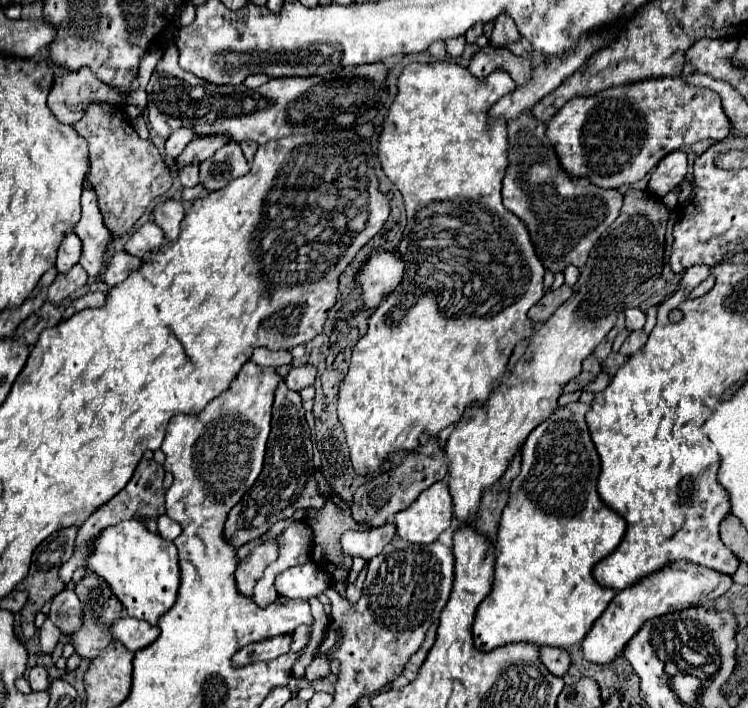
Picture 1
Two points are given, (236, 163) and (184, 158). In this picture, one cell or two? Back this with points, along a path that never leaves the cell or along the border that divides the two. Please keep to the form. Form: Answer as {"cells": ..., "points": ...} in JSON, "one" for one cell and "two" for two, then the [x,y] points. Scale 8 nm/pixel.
{"cells":"two","points":[[199,166],[210,156],[213,156],[216,150],[219,150],[231,141]]}

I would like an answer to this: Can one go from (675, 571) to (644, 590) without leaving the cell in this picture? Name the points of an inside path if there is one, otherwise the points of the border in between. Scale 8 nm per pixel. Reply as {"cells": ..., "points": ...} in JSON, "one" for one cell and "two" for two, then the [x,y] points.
{"cells":"one","points":[[661,584]]}

